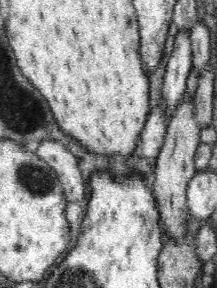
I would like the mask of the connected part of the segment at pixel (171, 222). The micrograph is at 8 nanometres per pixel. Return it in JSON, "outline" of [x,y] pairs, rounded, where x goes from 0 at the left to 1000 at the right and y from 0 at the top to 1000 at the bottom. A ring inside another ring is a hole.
{"outline":[[[839,330],[834,351],[802,372],[797,399],[774,413],[774,441],[751,510],[714,552],[714,628],[705,670],[733,729],[733,760],[760,778],[765,809],[797,826],[843,809],[843,781],[857,774],[866,712],[857,701],[857,656],[876,622],[903,601],[894,563],[899,528],[922,500],[926,441],[903,417],[903,365],[894,340]]]}

